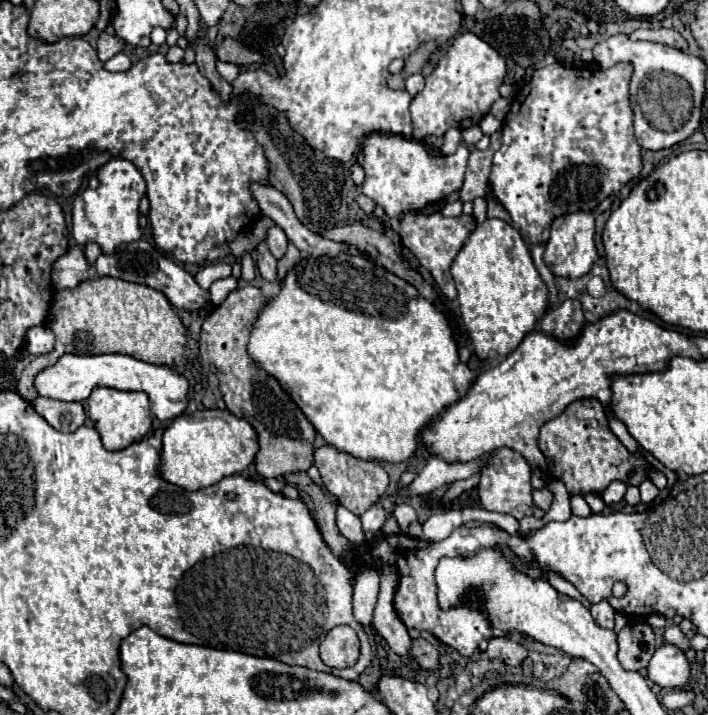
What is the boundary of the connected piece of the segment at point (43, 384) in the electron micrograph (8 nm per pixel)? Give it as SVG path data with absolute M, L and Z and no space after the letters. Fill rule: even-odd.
M62 355L58 363L36 375L36 391L42 397L58 401L84 401L94 387L112 387L122 391L144 391L150 397L150 409L160 421L182 415L188 407L188 379L166 365L152 365L130 355Z

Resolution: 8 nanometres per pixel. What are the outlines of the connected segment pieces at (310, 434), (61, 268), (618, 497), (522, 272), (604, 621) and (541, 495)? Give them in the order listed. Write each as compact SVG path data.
M246 285L242 289L236 289L204 321L200 335L200 355L204 361L216 367L216 377L220 381L220 391L226 401L226 409L236 417L246 419L258 435L260 451L256 453L254 459L256 481L264 481L294 471L306 471L314 463L312 443L316 439L312 423L296 407L290 395L278 385L274 377L258 369L250 355L246 353L252 323L264 305L266 299L258 287Z
M72 245L60 255L52 267L52 283L58 289L72 289L90 277L90 261L84 255L82 245Z
M612 481L608 485L608 489L604 491L604 495L602 495L604 503L606 505L614 505L614 503L622 501L624 495L626 495L626 489L628 489L628 481Z
M486 219L476 225L456 255L450 273L456 283L464 327L480 359L488 359L490 353L512 353L534 329L536 319L540 313L544 315L548 305L548 289L532 263L528 245L502 219Z
M606 601L594 605L594 621L604 629L614 629L614 613L616 611Z
M548 489L542 491L534 491L534 505L540 507L542 511L548 511L552 505L552 493Z

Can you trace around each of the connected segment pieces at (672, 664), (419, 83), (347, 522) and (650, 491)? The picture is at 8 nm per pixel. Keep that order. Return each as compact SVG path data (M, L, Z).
M662 645L650 659L648 677L664 689L676 689L688 681L690 665L680 649L674 645Z
M416 73L416 75L410 75L410 77L406 79L406 91L408 91L412 97L414 97L422 87L424 87L424 77L422 77L422 75Z
M338 505L338 511L336 511L336 525L338 525L340 535L344 535L350 543L364 541L360 519L354 513L350 513L348 509L344 509L342 505Z
M644 479L638 489L640 489L640 495L642 495L642 503L654 501L654 497L658 495L658 487L650 479Z

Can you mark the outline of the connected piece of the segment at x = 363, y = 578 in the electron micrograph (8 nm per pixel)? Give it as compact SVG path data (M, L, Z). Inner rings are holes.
M359 570L353 589L353 613L362 625L372 623L372 609L376 605L376 597L378 597L376 571Z

